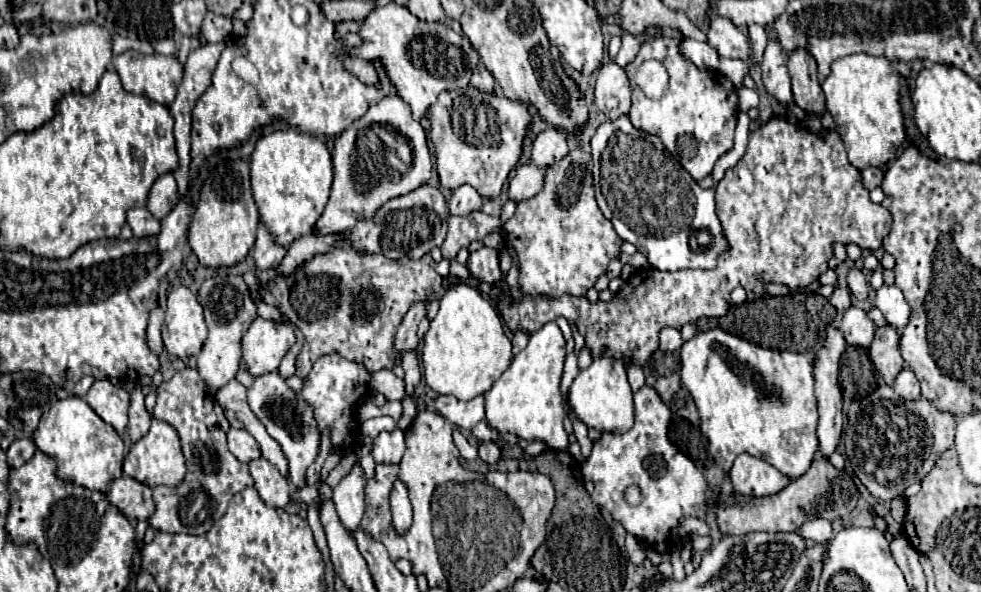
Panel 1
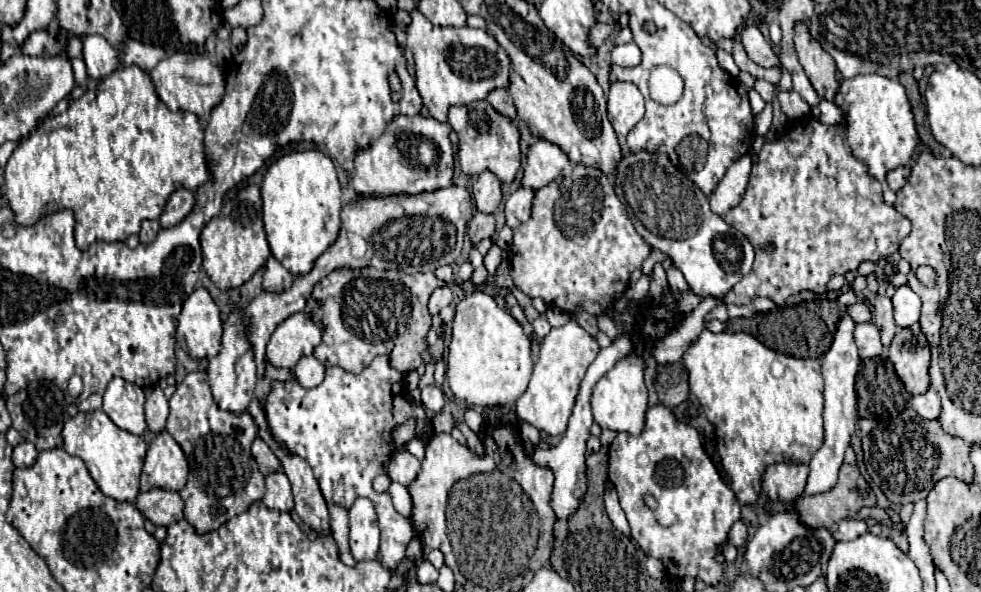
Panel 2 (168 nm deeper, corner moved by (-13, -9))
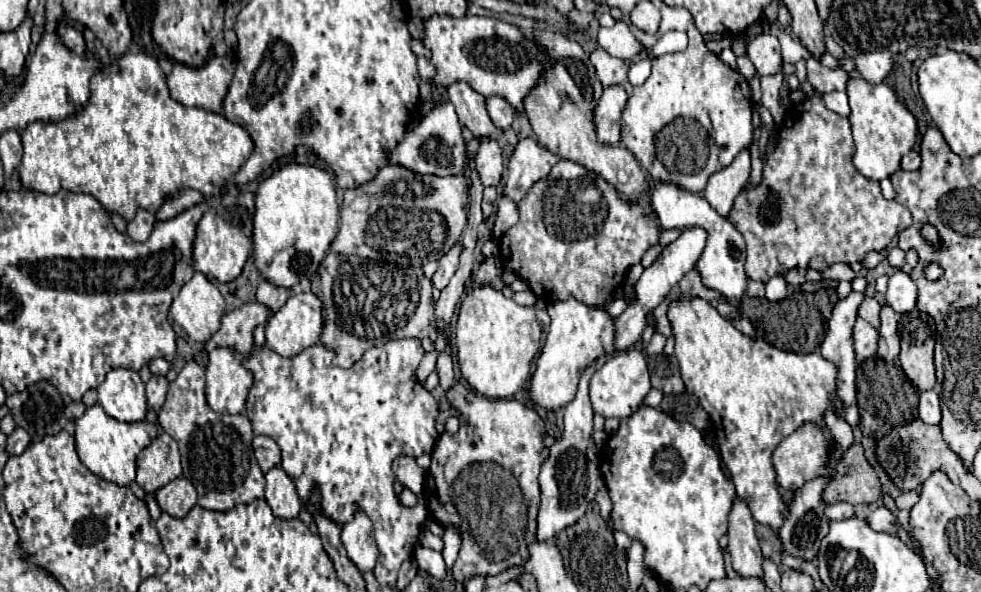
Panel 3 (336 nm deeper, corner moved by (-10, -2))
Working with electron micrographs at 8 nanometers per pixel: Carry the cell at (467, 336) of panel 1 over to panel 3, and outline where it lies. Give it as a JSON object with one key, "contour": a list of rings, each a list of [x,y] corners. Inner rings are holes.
{"contour":[[[489,285],[473,289],[461,297],[455,345],[459,371],[473,391],[489,399],[513,397],[525,387],[531,375],[531,359],[541,347],[541,327],[535,319],[535,307],[521,307]]]}

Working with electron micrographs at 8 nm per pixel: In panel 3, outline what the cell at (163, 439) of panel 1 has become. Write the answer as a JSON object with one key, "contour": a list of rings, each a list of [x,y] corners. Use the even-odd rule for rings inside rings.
{"contour":[[[161,433],[137,457],[137,485],[147,493],[157,491],[169,481],[181,477],[181,455],[177,441]]]}

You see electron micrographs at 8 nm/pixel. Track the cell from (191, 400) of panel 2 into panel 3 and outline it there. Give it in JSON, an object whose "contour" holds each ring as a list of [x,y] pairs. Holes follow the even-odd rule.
{"contour":[[[189,361],[177,379],[169,383],[167,401],[159,411],[159,425],[169,433],[181,451],[183,477],[197,489],[197,505],[209,511],[229,511],[239,503],[263,497],[265,475],[253,455],[251,423],[245,413],[219,415],[205,399],[205,369]]]}

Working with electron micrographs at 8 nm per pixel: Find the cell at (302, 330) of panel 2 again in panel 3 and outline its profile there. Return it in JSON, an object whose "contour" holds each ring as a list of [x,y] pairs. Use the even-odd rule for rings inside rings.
{"contour":[[[299,293],[291,295],[287,303],[267,321],[265,327],[265,337],[267,337],[267,347],[283,357],[293,357],[301,353],[303,349],[315,345],[319,341],[323,329],[323,315],[321,315],[321,301],[313,293]]]}

